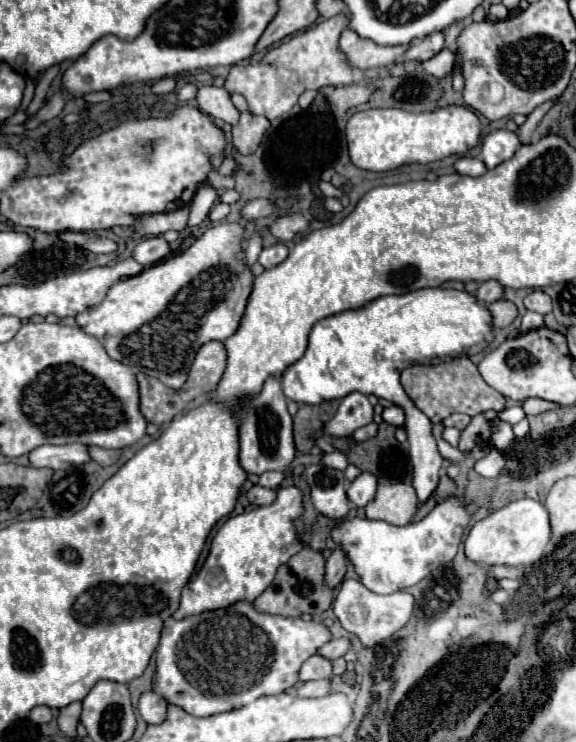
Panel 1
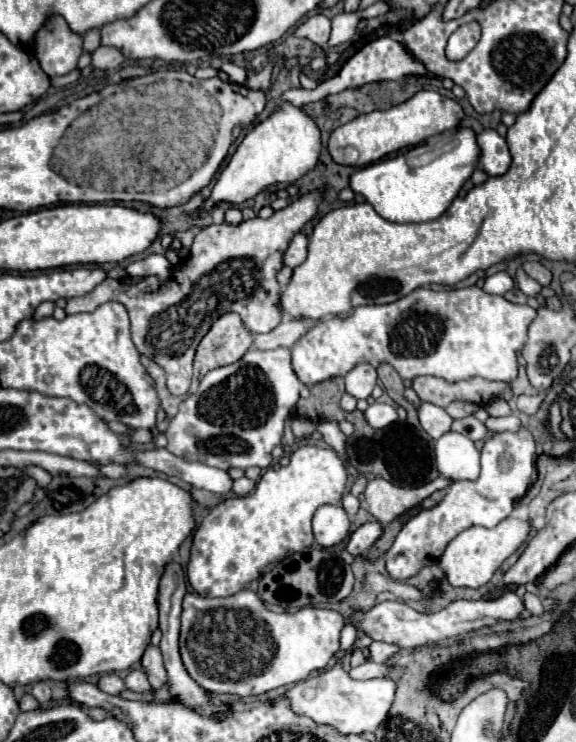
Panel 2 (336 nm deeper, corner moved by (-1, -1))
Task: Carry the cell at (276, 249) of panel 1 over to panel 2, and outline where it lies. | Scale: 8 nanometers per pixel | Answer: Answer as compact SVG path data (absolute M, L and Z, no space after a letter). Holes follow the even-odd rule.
M296 234L292 238L292 242L288 244L284 256L282 256L284 264L290 266L290 268L296 268L300 262L304 262L304 258L306 258L306 246L308 246L308 238L304 234Z

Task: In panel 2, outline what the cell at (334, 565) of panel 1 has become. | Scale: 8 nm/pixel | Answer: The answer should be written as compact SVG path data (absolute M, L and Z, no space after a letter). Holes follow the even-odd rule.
M366 522L356 532L352 532L352 536L346 544L346 550L352 556L366 554L372 548L372 544L380 538L380 534L382 534L382 526L378 522Z

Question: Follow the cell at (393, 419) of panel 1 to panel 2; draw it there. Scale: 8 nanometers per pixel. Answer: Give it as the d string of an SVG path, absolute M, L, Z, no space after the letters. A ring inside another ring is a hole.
M382 402L370 404L368 410L364 412L364 416L372 428L386 428L398 420L396 410L390 404L382 404Z

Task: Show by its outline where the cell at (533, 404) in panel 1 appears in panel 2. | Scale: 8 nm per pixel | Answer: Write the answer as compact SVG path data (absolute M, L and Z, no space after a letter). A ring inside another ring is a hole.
M540 392L536 396L518 396L518 410L532 416L540 408L542 400L544 400L544 392Z

